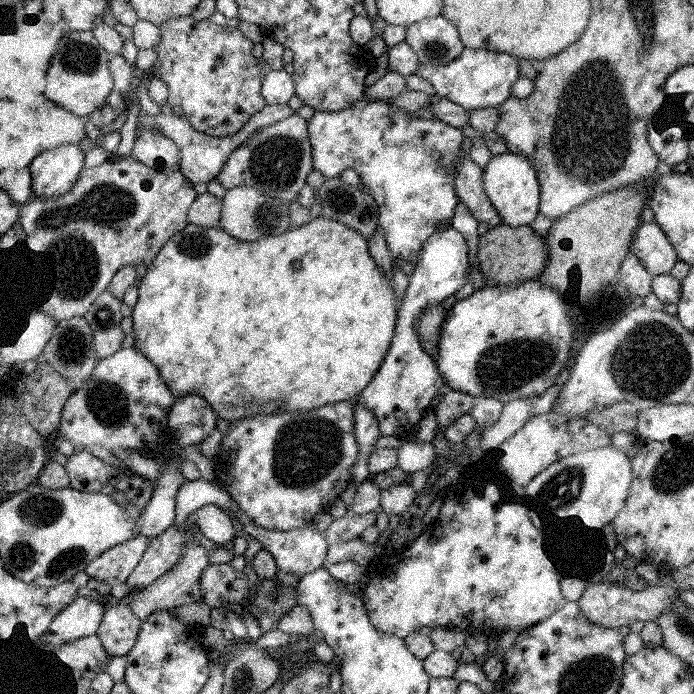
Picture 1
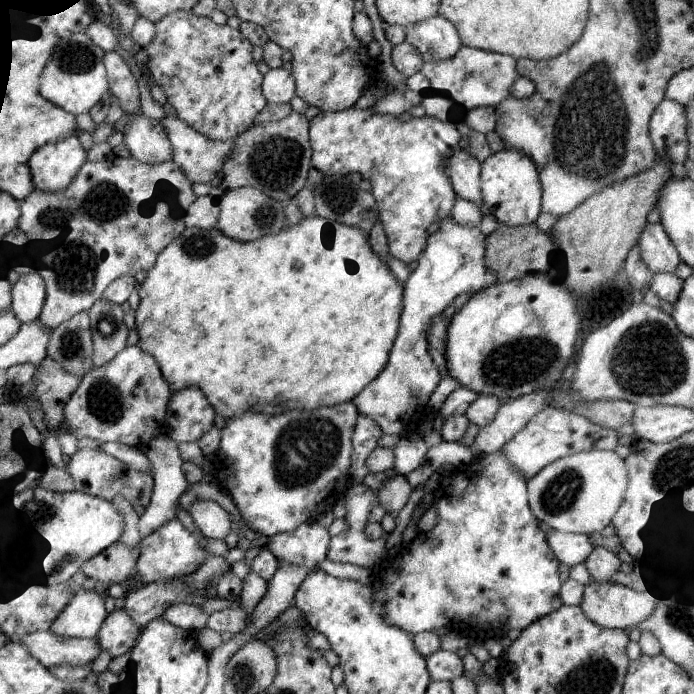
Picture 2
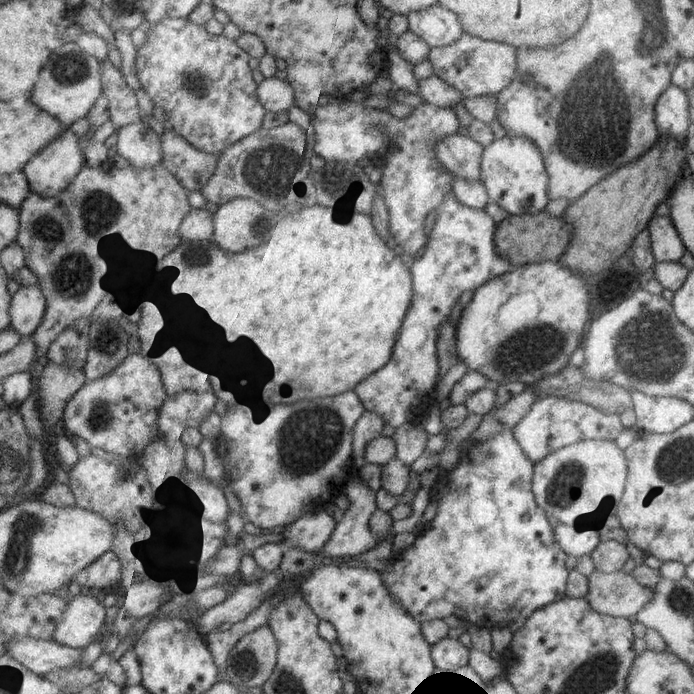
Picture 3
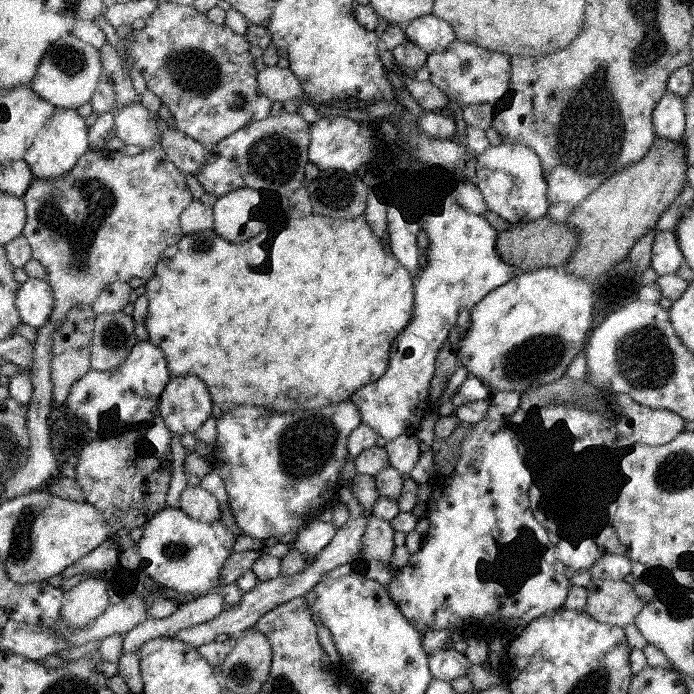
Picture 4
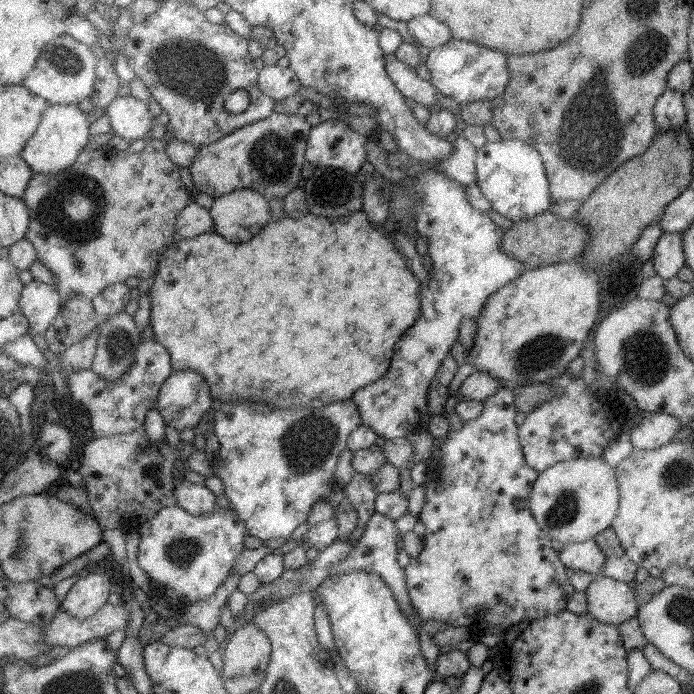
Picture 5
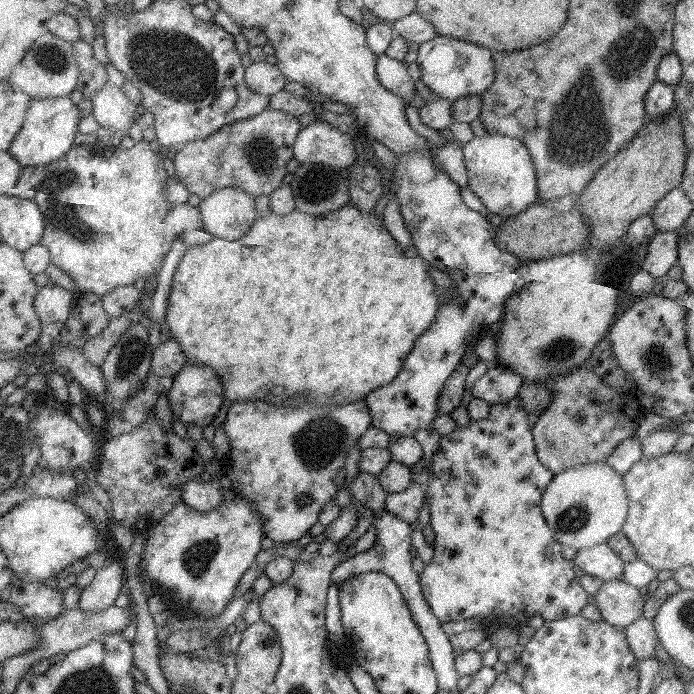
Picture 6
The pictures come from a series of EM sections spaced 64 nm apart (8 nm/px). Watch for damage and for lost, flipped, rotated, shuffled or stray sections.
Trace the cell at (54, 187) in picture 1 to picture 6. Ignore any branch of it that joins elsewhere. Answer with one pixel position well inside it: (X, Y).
(48, 134)

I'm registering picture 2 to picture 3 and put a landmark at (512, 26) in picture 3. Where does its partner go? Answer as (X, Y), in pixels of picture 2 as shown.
(509, 36)

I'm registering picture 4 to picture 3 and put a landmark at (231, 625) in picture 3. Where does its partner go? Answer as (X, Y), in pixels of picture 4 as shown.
(228, 635)

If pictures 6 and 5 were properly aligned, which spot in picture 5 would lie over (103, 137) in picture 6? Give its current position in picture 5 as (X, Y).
(114, 139)

